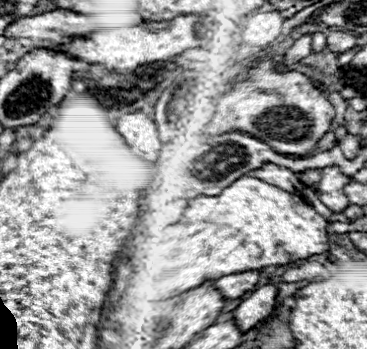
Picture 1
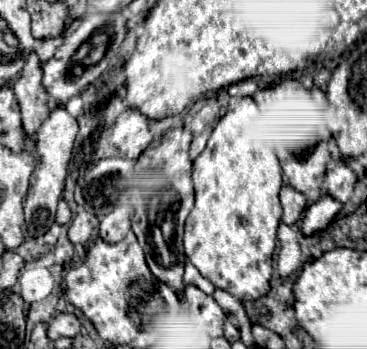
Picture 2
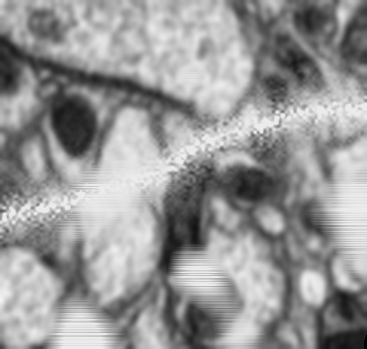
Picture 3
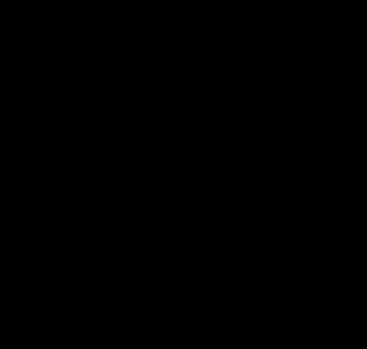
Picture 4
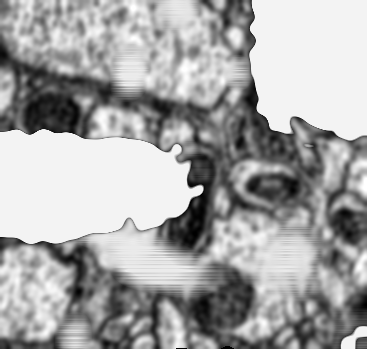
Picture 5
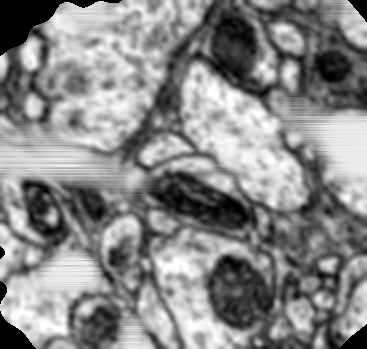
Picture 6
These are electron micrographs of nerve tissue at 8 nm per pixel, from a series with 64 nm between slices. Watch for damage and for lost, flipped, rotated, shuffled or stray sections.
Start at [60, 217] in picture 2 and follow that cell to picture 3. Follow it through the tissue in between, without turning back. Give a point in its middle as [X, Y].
[289, 196]

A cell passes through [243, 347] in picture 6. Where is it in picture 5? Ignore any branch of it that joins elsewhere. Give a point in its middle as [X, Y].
[241, 291]

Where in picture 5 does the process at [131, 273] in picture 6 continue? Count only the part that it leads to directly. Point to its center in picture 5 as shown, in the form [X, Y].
[295, 216]

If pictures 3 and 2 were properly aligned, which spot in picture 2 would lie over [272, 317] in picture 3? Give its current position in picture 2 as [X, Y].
[81, 312]

